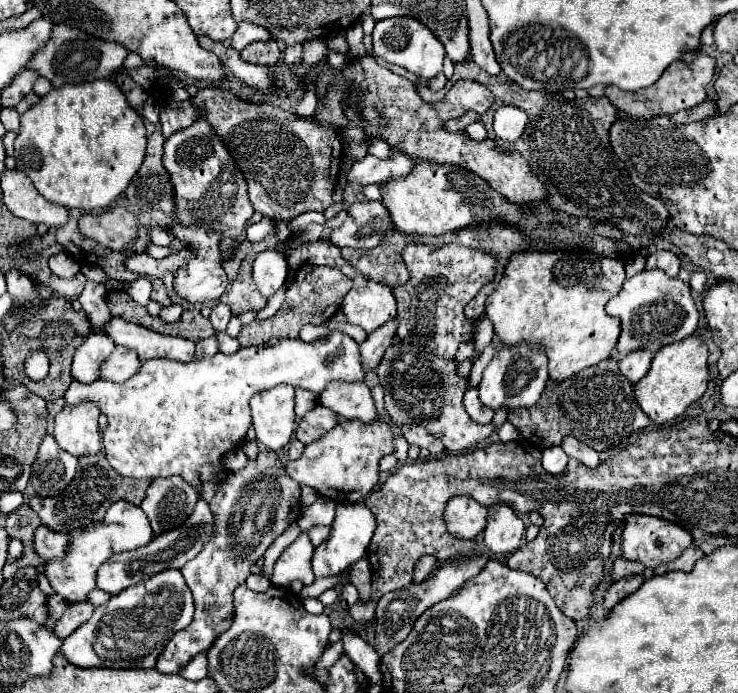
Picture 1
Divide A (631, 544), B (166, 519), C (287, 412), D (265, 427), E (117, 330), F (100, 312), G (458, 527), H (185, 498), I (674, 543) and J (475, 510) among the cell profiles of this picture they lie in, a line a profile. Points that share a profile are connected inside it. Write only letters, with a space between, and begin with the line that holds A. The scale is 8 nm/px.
A I
B H
C D
E
F
G J

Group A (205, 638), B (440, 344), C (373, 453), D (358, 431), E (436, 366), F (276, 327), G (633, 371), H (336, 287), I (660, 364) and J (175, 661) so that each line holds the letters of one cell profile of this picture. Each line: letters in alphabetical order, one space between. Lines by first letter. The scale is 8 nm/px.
A J
B
C D
E
F H
G
I

